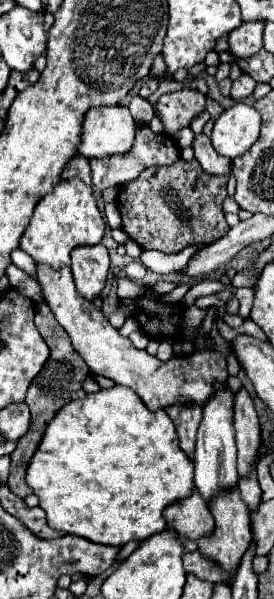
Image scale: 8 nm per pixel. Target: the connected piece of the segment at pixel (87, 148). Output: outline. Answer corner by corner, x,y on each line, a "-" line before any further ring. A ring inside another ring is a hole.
126,105
96,107
86,113
78,153
88,159
120,155
132,149
134,133
136,121

